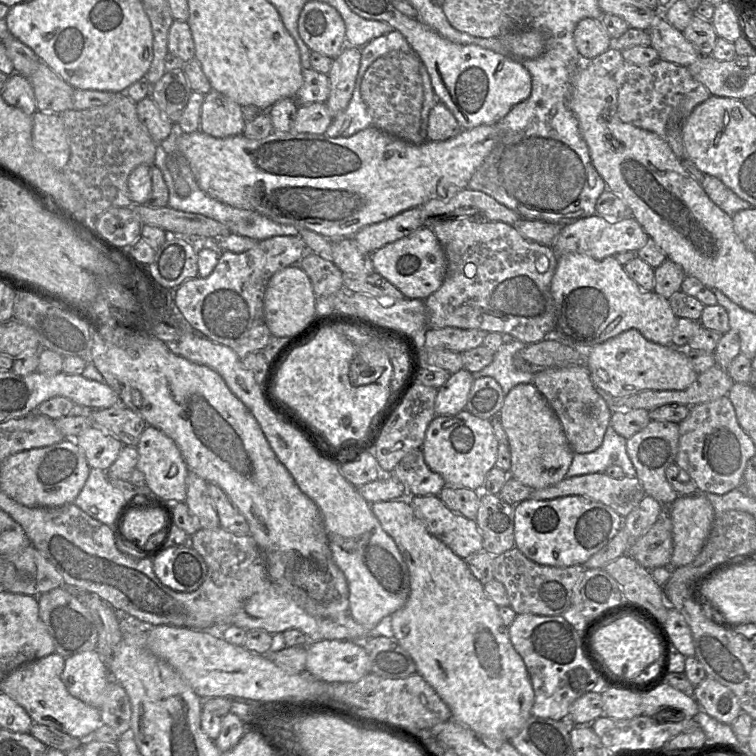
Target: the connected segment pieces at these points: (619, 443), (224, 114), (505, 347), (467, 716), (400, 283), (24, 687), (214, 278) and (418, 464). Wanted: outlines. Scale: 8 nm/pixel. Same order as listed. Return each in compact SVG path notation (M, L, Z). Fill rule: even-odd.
M609 425L599 448L590 453L575 453L566 477L603 473L610 466L620 466L626 476L637 476L627 453L627 439Z
M214 90L205 95L201 109L200 131L214 138L225 139L242 135L245 126L239 104Z
M516 339L510 343L502 343L494 353L493 361L487 367L479 372L471 373L474 380L480 377L494 378L505 396L518 384L533 384L535 374L520 371L514 366L515 355L526 346L527 344Z
M394 498L391 501L376 502L371 504L371 510L379 520L383 530L395 541L409 572L410 591L408 599L402 608L390 616L393 637L411 656L416 665L417 673L430 684L449 707L452 713L451 719L490 739L510 741L520 732L526 721L532 716L531 709L534 703L534 691L525 663L510 641L509 626L504 625L498 614L498 606L487 595L484 586L473 576L466 562L428 532L424 523L415 516L409 504L409 498Z
M422 227L371 253L375 272L394 285L407 299L425 300L442 285L447 257L431 227Z
M55 652L14 669L2 680L2 692L21 705L35 724L53 727L74 738L87 740L103 725L100 710L68 692L61 679L65 660L65 657Z
M299 235L260 240L253 248L242 253L221 251L217 265L208 277L187 280L175 289L174 304L178 317L211 341L232 349L240 359L244 359L249 353L261 352L272 337L264 316L267 283L277 271L297 264L307 251L306 244Z
M422 449L409 452L393 469L392 476L403 483L411 496L439 495L446 486L445 480L425 463Z

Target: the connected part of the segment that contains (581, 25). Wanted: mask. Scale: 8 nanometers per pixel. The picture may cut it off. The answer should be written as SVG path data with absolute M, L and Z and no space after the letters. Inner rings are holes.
M601 18L580 20L575 27L573 39L576 50L584 62L592 60L610 48L611 37Z

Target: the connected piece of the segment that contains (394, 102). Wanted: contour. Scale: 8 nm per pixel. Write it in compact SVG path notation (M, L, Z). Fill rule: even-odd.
M391 51L368 67L361 84L361 96L372 116L372 125L412 144L426 141L420 134L424 99L420 66L421 60L414 51Z

